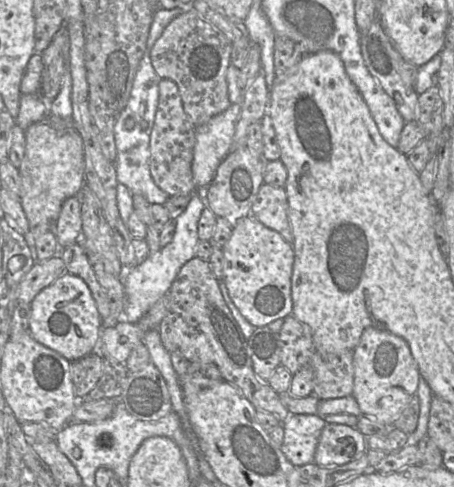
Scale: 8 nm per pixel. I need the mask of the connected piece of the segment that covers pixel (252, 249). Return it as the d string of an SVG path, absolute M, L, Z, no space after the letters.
M253 215L241 218L232 228L229 240L222 247L223 282L229 296L244 318L255 327L264 327L269 323L292 315L291 278L294 265L294 250L275 230L272 230Z

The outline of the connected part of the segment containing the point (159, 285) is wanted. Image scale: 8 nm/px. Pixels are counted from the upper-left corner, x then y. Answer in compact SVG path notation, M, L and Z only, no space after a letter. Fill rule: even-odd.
M192 194L186 210L174 221L173 240L160 251L150 254L138 267L124 267L125 306L119 322L138 323L159 299L167 295L181 267L196 257L196 246L199 243L198 221L205 207L206 202L197 194Z

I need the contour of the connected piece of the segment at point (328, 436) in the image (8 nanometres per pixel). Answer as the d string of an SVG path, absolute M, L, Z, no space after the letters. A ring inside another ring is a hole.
M326 423L314 455L314 463L322 467L342 466L366 455L366 437L357 429L343 424Z

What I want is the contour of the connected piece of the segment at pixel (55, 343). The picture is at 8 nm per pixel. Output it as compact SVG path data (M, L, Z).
M65 273L44 288L30 303L28 332L38 343L57 352L70 362L96 352L102 321L96 302L87 284L75 275Z

